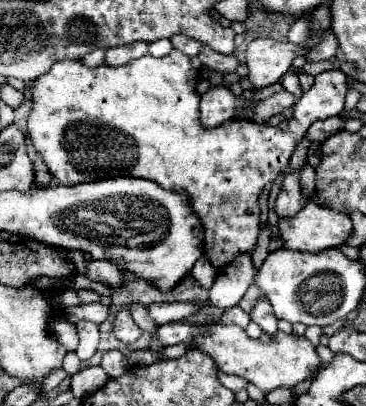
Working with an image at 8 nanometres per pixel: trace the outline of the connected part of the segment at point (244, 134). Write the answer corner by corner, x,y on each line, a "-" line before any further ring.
173,49
169,55
157,59
153,55
143,55
139,59
133,59
125,65
119,65
119,67
111,67
111,65
99,65
99,67
87,67
83,61
75,61
75,59
63,59
63,61
57,61
47,73
43,73
41,77
37,77
31,85
31,111
27,115
27,131
29,131
29,137
37,149
37,153
43,157
45,165
49,167
51,175
59,181
59,185
65,185
65,187
73,187
73,185
79,185
79,183
89,183
89,181
99,181
99,179
109,179
109,177
123,177
123,175
129,175
129,177
143,177
143,179
151,179
159,185
163,185
165,189
173,189
173,191
187,191
189,197
191,197
191,205
195,209
195,213
199,213
201,221
203,221
203,229
205,229
205,255
211,259
211,263
215,267
223,267
227,265
227,261
233,261
237,253
247,253
255,247
255,241
257,241
257,231
259,231
259,205
257,205
257,197
261,193
261,189
275,181
275,177
285,171
285,181
283,181
283,187
277,195
277,203
275,203
275,211
277,215
289,215
293,217
305,203
307,203
307,197
303,197
301,193
301,185
299,185
299,175
297,173
289,173
289,159
291,159
291,153
295,149
295,145
299,143
299,139
303,139
305,131
309,129
309,125
313,121
319,121
319,119
327,119
327,117
333,117
333,115
341,115
343,111
343,103
345,103
345,93
349,89
347,85
347,77
341,69
331,69
331,71
325,71
325,73
319,73
315,77
315,85
303,93
303,97
299,99
299,103
295,105
293,109
293,117
289,121
289,127
287,131
281,131
279,127
271,127
271,125
255,125
253,121
247,121
247,119
231,119
227,121
225,125
219,125
217,129
203,129
199,125
199,93
197,93
197,81
199,81
199,73
197,69
193,69
189,57
185,53
179,53
177,49

